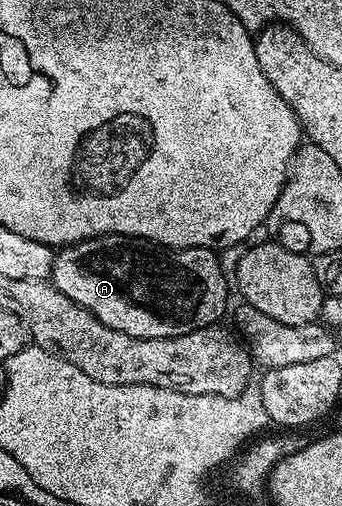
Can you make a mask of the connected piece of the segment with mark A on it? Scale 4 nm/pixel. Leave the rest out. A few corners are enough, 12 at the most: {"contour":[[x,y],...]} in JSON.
{"contour":[[96,236],[50,283],[136,340],[210,328],[228,304],[211,248]]}

